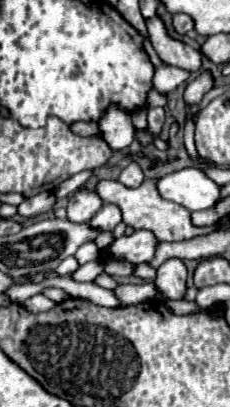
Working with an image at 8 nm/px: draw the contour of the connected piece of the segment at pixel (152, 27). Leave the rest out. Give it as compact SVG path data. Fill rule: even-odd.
M157 16L147 20L147 30L149 30L149 38L157 56L165 64L177 66L189 72L197 72L201 68L201 52L179 40L173 40Z

